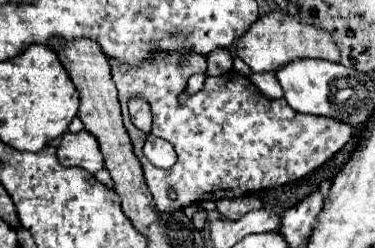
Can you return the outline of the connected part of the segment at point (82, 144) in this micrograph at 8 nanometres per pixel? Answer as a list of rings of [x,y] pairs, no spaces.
[[[66,131],[58,143],[58,159],[64,167],[82,167],[88,173],[104,169],[104,159],[98,141],[92,133]]]

